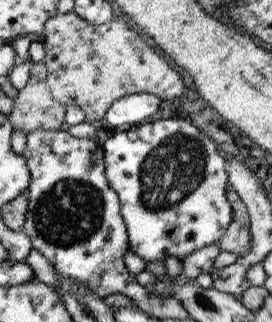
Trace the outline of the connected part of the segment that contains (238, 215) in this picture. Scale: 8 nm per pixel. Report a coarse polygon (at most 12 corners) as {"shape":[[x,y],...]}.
{"shape":[[226,185],[231,222],[216,244],[239,257],[250,248],[248,215]]}

